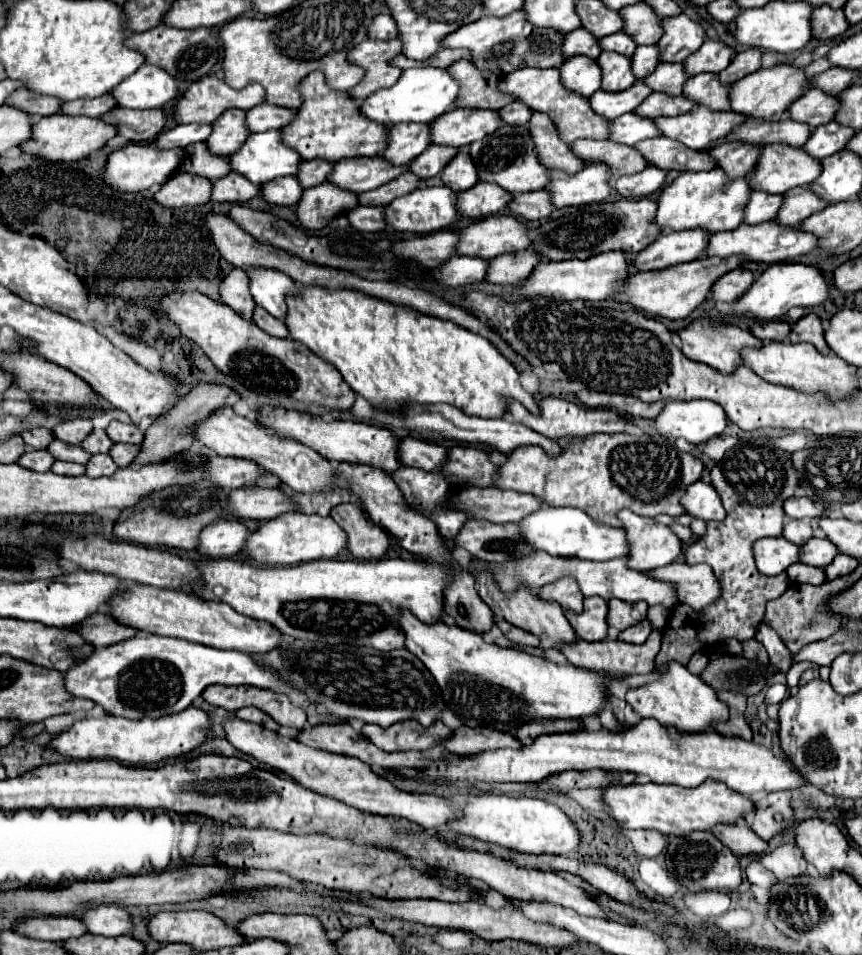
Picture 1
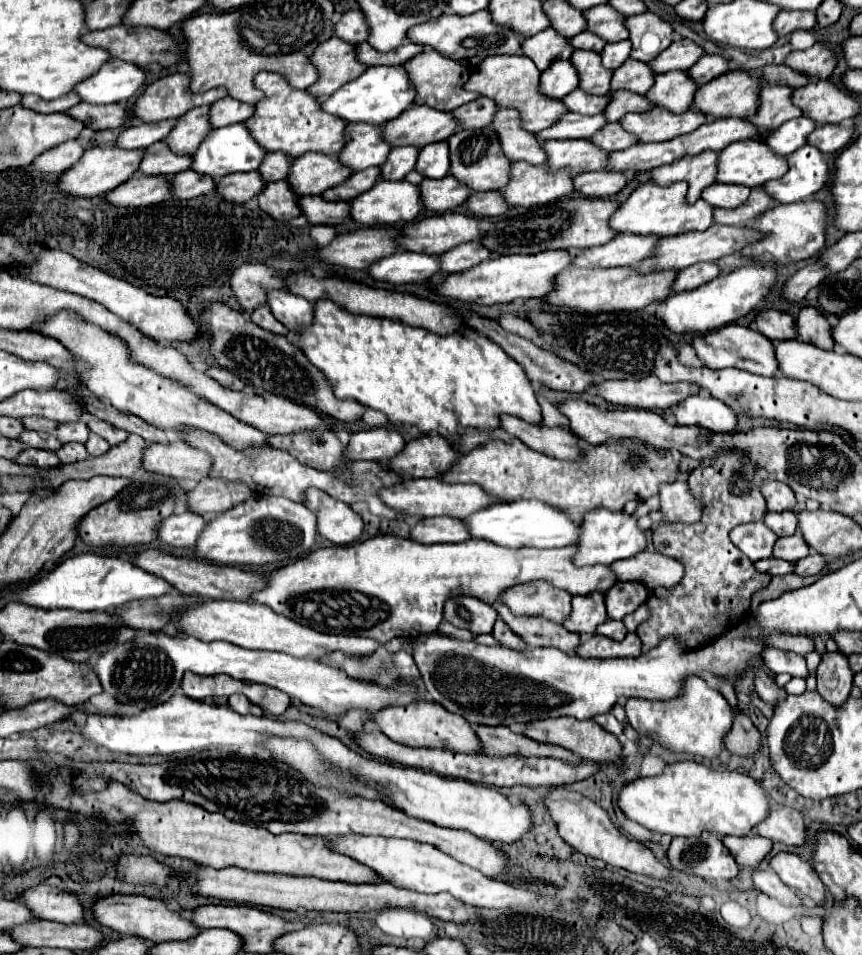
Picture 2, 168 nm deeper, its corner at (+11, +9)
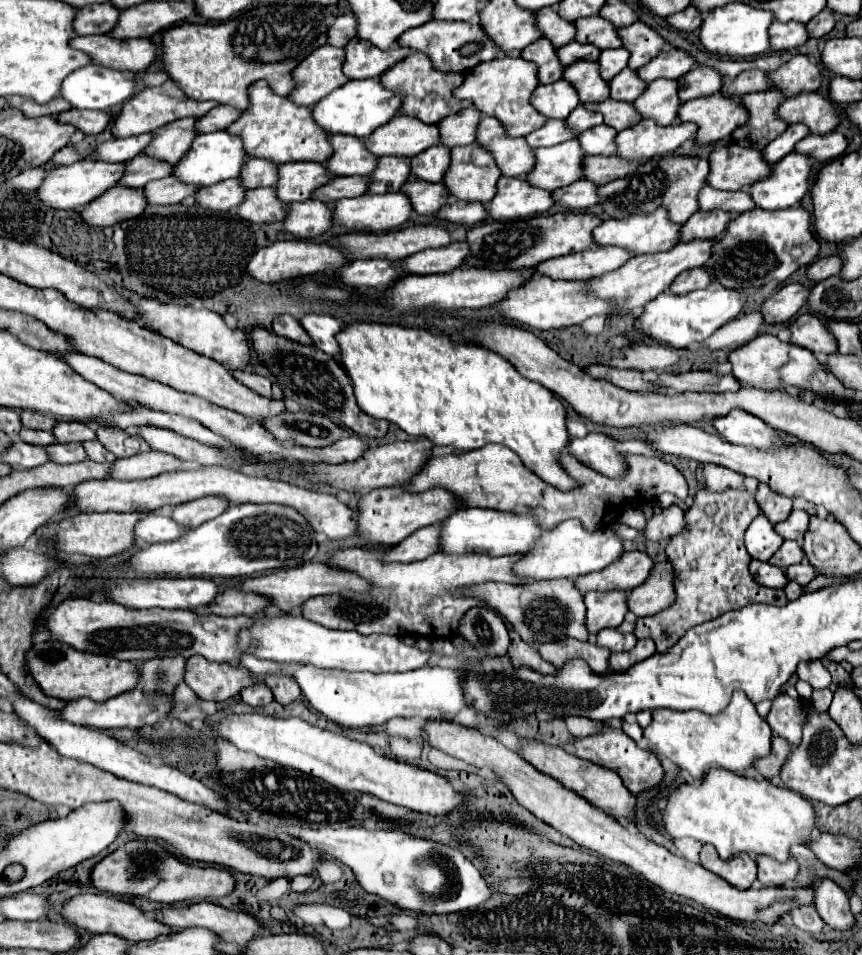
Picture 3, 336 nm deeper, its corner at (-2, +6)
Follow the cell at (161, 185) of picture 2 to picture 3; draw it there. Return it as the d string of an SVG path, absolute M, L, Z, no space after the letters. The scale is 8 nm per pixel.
M116 186L116 188L108 188L104 196L98 196L96 200L92 200L92 204L88 204L80 212L80 218L88 226L106 228L140 216L144 208L146 208L146 198L142 190Z

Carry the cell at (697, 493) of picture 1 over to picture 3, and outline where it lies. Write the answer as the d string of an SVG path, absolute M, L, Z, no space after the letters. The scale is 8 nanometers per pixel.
M670 506L664 508L660 514L654 514L644 528L644 536L650 542L660 542L660 540L668 540L676 534L680 534L686 528L684 522L684 512L678 506Z

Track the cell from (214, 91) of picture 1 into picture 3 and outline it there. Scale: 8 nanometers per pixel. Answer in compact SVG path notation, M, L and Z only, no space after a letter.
M166 80L162 86L158 88L144 88L142 92L134 94L130 100L124 102L120 114L114 118L112 122L112 136L114 138L128 138L128 136L136 136L136 134L144 134L144 132L154 132L156 128L178 120L178 118L188 118L188 116L204 116L206 112L210 112L214 106L218 106L216 102L196 102L184 96L184 92L172 82Z

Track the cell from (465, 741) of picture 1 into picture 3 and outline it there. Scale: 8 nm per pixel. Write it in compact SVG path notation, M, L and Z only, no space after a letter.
M520 740L520 756L524 760L528 760L540 772L560 780L564 786L568 786L568 790L574 790L578 796L586 798L596 808L610 814L612 818L616 818L624 826L634 826L636 824L636 820L638 820L636 818L636 796L632 796L624 788L624 784L622 784L622 780L616 772L612 772L608 768L602 768L598 764L592 764L588 760L582 760L578 756L572 756L572 754L564 752L564 748L560 748L560 746L548 746L548 744L534 742L534 740Z

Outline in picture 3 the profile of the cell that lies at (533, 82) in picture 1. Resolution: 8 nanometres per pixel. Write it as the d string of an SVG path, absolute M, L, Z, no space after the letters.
M494 58L490 62L480 62L478 68L472 68L464 74L464 84L452 92L460 100L472 100L474 108L486 116L494 116L500 120L508 136L526 136L532 130L540 128L546 118L540 116L540 112L534 110L530 104L532 90L538 86L536 78L536 66L532 62L526 62L524 58Z

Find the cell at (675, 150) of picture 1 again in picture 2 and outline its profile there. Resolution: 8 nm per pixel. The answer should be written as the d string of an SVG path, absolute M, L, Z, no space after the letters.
M609 123L607 129L601 129L599 133L595 133L595 137L591 137L591 141L607 151L621 151L621 149L627 149L627 147L639 143L619 123L613 123L613 125Z

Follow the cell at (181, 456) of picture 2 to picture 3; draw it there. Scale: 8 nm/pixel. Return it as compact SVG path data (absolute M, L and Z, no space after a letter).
M144 452L144 454L136 454L132 458L122 458L122 460L114 460L112 464L112 472L108 478L114 480L144 480L144 478L154 478L162 472L174 472L180 470L182 462L170 454L164 452Z

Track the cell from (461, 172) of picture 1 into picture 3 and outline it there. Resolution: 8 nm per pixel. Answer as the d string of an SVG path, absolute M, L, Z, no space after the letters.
M436 144L414 156L410 160L410 170L420 180L440 182L444 178L444 172L448 170L448 162L450 162L450 148Z

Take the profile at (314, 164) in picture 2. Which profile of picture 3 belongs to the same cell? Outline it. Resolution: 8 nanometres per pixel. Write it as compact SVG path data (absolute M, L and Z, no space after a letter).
M288 162L278 166L278 182L276 182L276 196L282 202L304 202L310 198L312 190L324 186L334 176L318 162Z

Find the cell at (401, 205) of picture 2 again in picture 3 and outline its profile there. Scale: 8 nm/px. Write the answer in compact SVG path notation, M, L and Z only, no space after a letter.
M378 194L356 196L352 200L340 200L332 206L334 222L356 232L386 232L402 226L412 212L406 194Z

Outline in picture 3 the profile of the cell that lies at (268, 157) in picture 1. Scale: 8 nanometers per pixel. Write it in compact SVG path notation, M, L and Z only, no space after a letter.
M226 130L198 134L196 140L192 142L192 148L188 150L188 156L184 156L184 160L174 164L176 172L172 172L172 176L182 180L184 184L212 186L212 184L218 184L226 178L238 178L238 174L244 166L244 160L246 160L246 152L244 152L242 140L238 136L232 136Z

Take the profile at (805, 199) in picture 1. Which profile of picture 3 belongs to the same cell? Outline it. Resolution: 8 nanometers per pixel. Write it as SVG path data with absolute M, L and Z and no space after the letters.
M722 210L696 212L692 218L688 218L682 224L684 242L686 240L712 240L716 236L722 236L732 218L734 218L734 214L722 212Z

